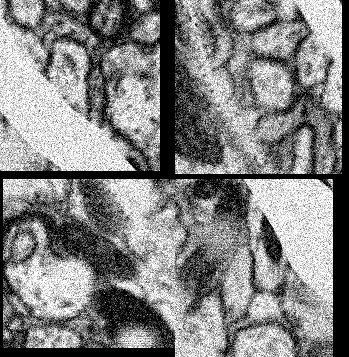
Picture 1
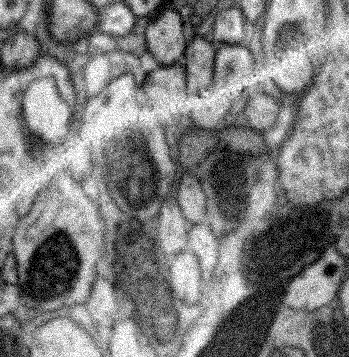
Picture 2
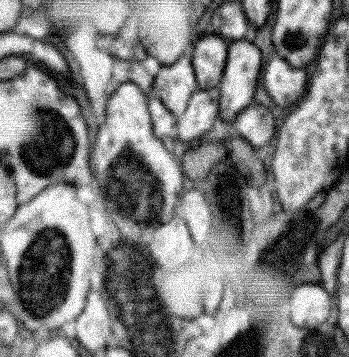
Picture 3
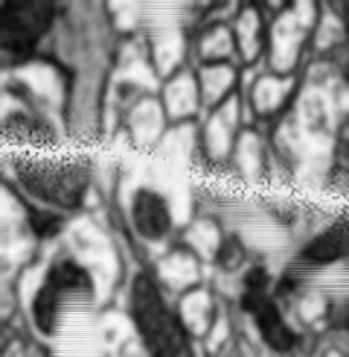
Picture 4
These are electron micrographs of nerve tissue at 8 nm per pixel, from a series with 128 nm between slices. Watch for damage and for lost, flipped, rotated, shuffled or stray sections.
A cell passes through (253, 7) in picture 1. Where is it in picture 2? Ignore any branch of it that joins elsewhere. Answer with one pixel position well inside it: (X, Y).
(229, 27)

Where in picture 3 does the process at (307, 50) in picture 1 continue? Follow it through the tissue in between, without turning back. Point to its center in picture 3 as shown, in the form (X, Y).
(210, 51)

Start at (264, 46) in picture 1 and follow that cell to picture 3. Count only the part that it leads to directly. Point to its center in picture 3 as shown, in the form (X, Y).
(238, 83)

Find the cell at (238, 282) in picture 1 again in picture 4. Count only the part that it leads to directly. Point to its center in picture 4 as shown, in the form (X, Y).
(115, 354)

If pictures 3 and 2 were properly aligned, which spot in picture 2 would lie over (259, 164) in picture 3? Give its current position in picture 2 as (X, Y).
(269, 160)

